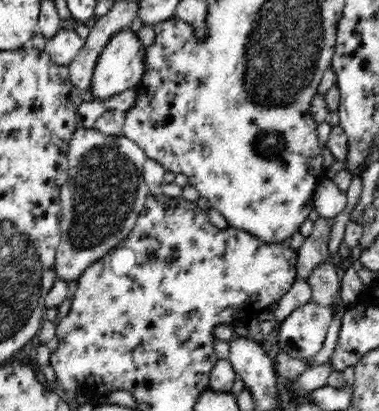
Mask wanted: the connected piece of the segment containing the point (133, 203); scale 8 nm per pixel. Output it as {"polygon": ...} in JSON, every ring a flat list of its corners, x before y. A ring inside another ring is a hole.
{"polygon":[[80,128,67,148,68,180,61,188,61,239,55,252,57,277,78,281,82,273,110,253,130,234,151,187,143,177,145,152,132,139]]}

